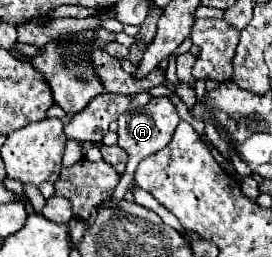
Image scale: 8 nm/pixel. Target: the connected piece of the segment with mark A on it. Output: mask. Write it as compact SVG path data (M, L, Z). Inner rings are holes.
M166 96L152 98L152 102L148 102L146 106L138 106L136 110L124 112L118 118L118 146L128 152L128 164L126 164L126 170L124 170L124 174L122 174L110 201L106 202L104 206L116 206L124 198L128 186L134 182L134 172L136 172L136 166L140 164L140 160L144 160L150 154L162 150L164 146L168 146L178 122L180 122L180 118L176 114L176 108L170 102L170 98L166 98Z

